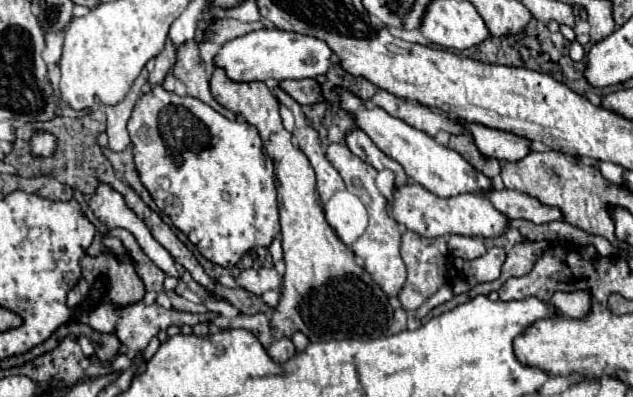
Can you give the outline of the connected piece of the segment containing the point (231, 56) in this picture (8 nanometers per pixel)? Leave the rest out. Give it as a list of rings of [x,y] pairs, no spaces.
[[[263,29],[227,41],[215,55],[213,63],[215,67],[223,67],[227,71],[227,77],[233,81],[285,81],[317,77],[327,73],[327,69],[331,67],[331,57],[333,51],[329,49],[329,45],[317,37],[293,31]]]

